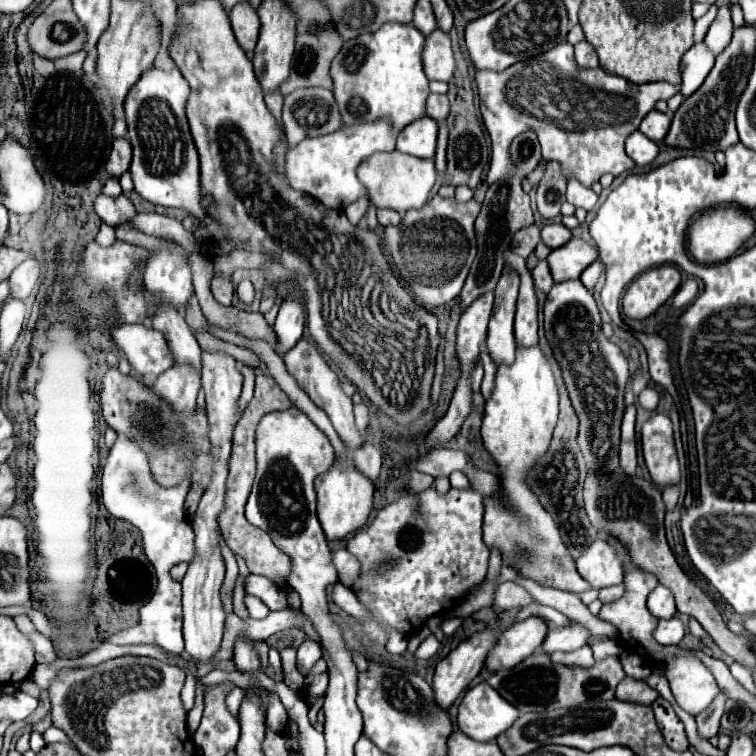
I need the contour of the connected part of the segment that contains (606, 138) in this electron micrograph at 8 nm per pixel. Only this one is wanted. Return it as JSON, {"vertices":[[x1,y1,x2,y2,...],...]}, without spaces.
{"vertices":[[561,43,551,51,527,61,519,61,505,71,477,71,477,87,481,99,481,115,491,137,491,169,487,183,505,182,514,170,509,153,511,141,521,131,537,131,543,157,561,163,565,179,577,179,583,187,591,187,603,173,621,175,635,167,625,153,625,139,643,117,655,109,659,99,681,93,681,85,645,83,633,85,623,77,605,73,603,69,583,69,573,59,573,45]]}

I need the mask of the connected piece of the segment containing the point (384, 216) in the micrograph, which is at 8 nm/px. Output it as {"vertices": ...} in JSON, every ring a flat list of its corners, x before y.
{"vertices":[[377,209,377,219,383,227,387,227,387,225,397,225,401,221,401,215,393,209]]}

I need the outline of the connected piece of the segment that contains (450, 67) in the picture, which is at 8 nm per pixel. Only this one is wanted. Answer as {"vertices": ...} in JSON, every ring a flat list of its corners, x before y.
{"vertices":[[437,29,427,37,425,51,423,51,423,69,425,75,433,81,449,83,455,75,455,57,451,49,449,33]]}

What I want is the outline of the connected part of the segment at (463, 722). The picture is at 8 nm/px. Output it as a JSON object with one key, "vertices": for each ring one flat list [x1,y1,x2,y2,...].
{"vertices":[[485,681,471,687,459,705,457,725,477,741,491,741,507,731,519,717,519,709,507,703]]}

